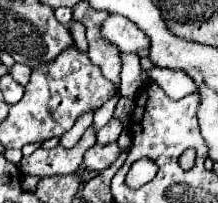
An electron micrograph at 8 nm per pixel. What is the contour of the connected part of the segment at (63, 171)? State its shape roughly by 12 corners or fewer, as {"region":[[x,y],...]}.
{"region":[[89,128],[73,148],[37,148],[19,162],[31,176],[77,174],[83,154],[95,144]]}

